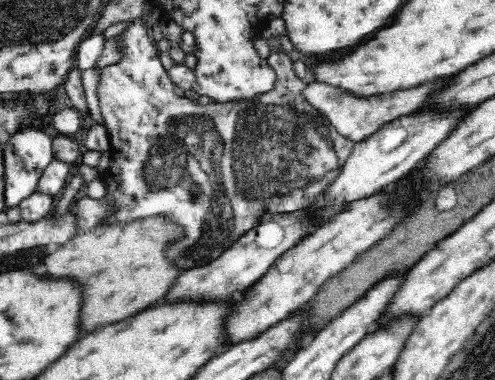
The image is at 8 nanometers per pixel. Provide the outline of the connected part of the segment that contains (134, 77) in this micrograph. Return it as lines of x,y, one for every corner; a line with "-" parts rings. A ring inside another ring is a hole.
140,17
127,21
127,25
117,36
117,47
119,52
121,52
120,60
105,66
101,70
97,85
97,96
103,127
106,129
110,139
108,152
111,156
111,163
108,168
102,170
98,176
105,188
105,194
101,200
104,200
103,204
111,209
102,220
98,221
98,225
112,226
112,224
126,224
132,220
149,218
150,216
161,216
167,222
177,224
181,228
181,237
176,240
174,246
165,248
164,258
172,266
177,266
182,271
206,266
212,260
220,258
224,252
236,244
238,238
242,238
250,230
254,230
260,224
262,216
266,216
266,214
288,214
288,212
296,212
296,210
303,210
312,206
318,196
324,192
324,189
338,176
345,160
353,152
355,142
338,133
330,120
328,120
328,117
314,108
304,97
304,90
306,90
308,82
300,78
293,71
293,60
290,59
290,55
286,51
272,53
267,58
270,67
277,74
274,90
269,90
268,94
264,94
264,96
256,95
250,100
238,99
202,105
198,99
186,99
174,93
176,86
171,81
167,71
160,64
159,49
153,42
150,30

